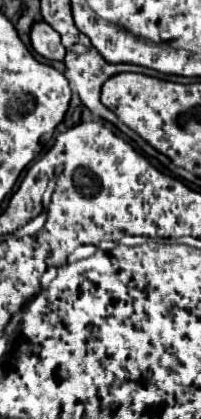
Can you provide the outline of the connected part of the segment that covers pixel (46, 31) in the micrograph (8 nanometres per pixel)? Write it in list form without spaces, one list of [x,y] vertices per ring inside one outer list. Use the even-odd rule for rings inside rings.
[[[46,22],[34,24],[30,38],[32,38],[32,48],[46,60],[64,60],[66,50],[60,42],[60,34],[52,30],[52,26],[48,26]]]

